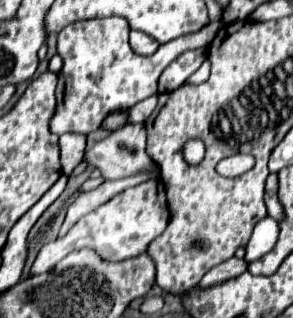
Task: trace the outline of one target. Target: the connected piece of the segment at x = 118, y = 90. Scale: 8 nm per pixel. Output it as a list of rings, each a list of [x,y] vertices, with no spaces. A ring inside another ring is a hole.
[[[96,18],[96,20],[80,20],[72,22],[58,34],[58,54],[64,58],[64,66],[60,70],[60,84],[64,84],[64,92],[58,98],[56,114],[50,122],[50,130],[54,134],[64,134],[64,132],[76,132],[76,134],[90,134],[102,126],[102,120],[110,116],[110,112],[118,112],[118,108],[132,108],[136,102],[156,94],[158,90],[158,78],[162,70],[184,50],[194,50],[194,48],[204,48],[215,38],[221,29],[222,22],[210,22],[198,34],[192,36],[182,36],[174,42],[168,42],[160,46],[152,56],[136,56],[128,44],[128,22],[122,18]]]

